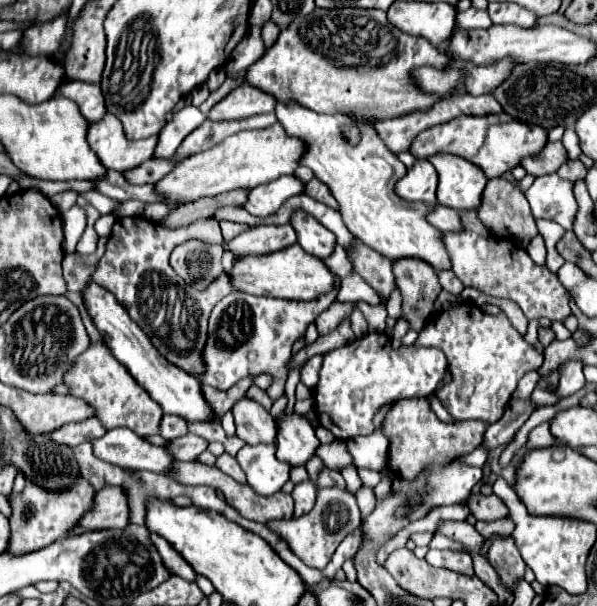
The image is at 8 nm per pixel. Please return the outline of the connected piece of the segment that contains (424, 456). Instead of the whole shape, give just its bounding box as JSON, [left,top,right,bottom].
[381,396,487,478]

